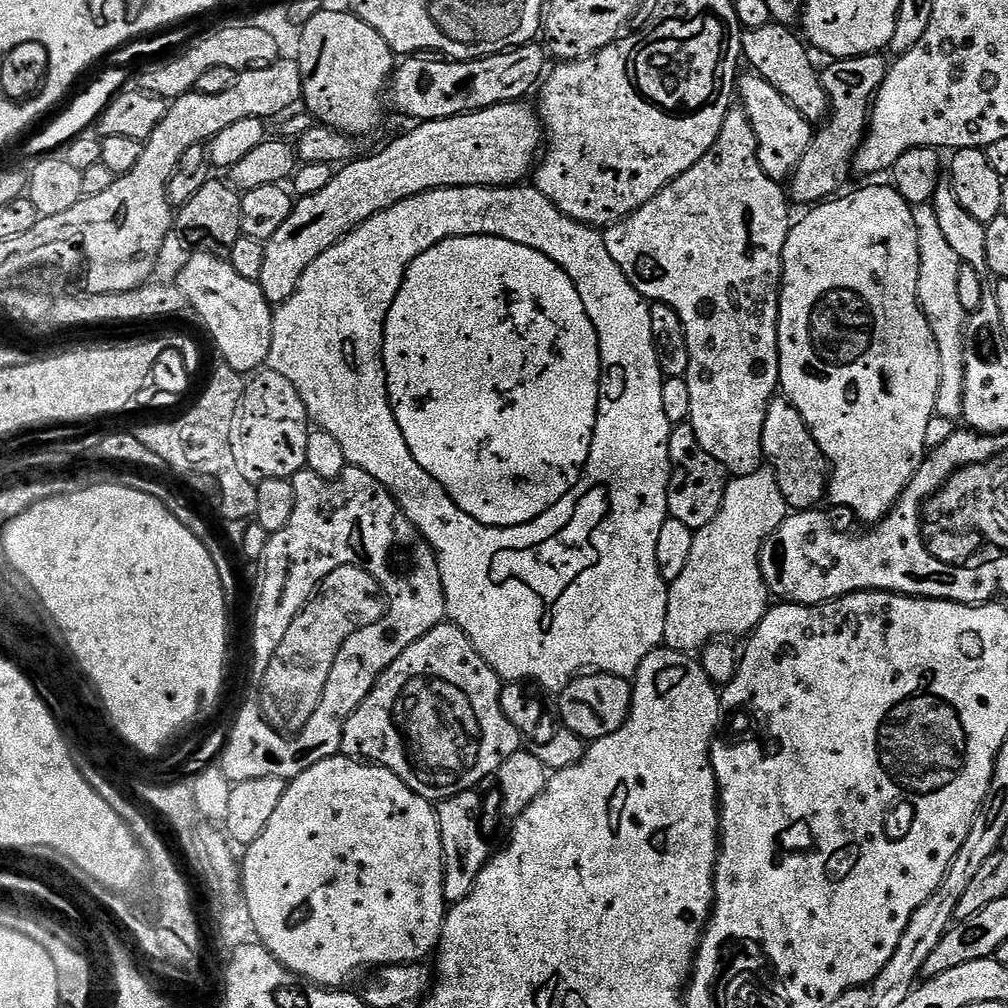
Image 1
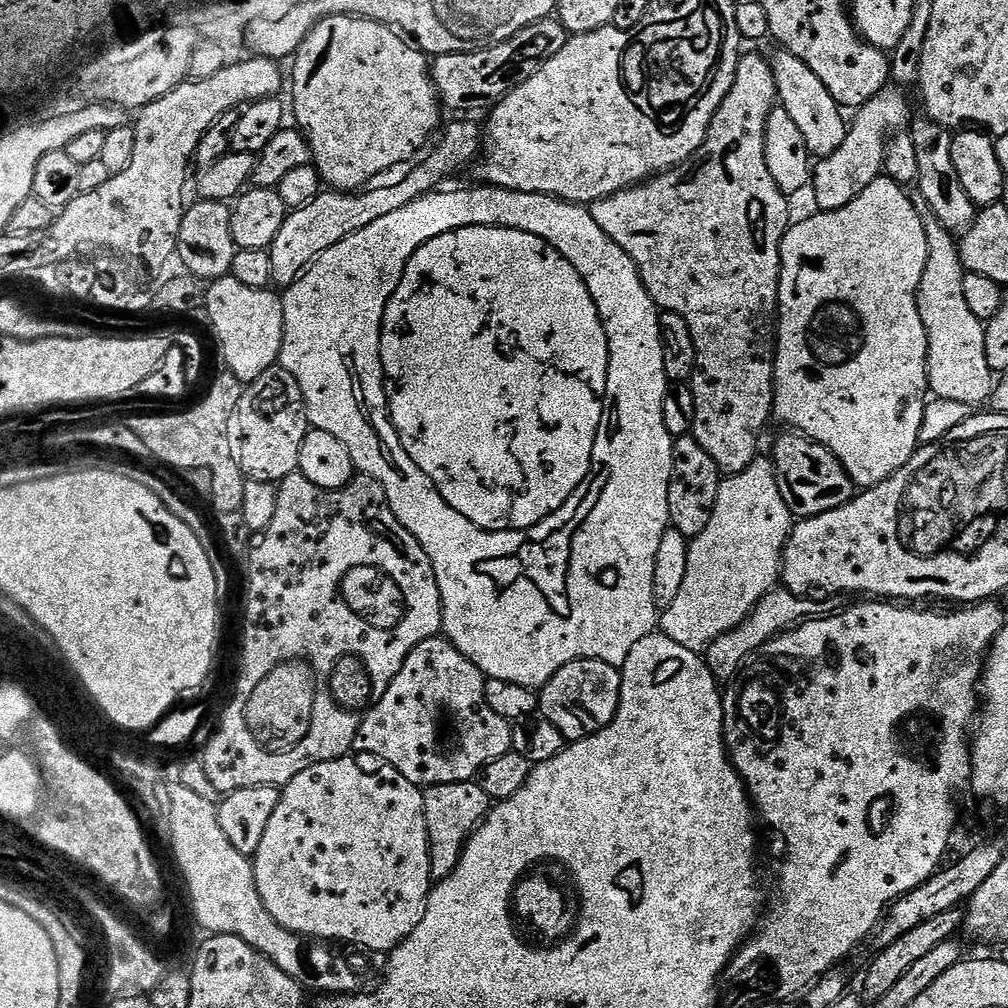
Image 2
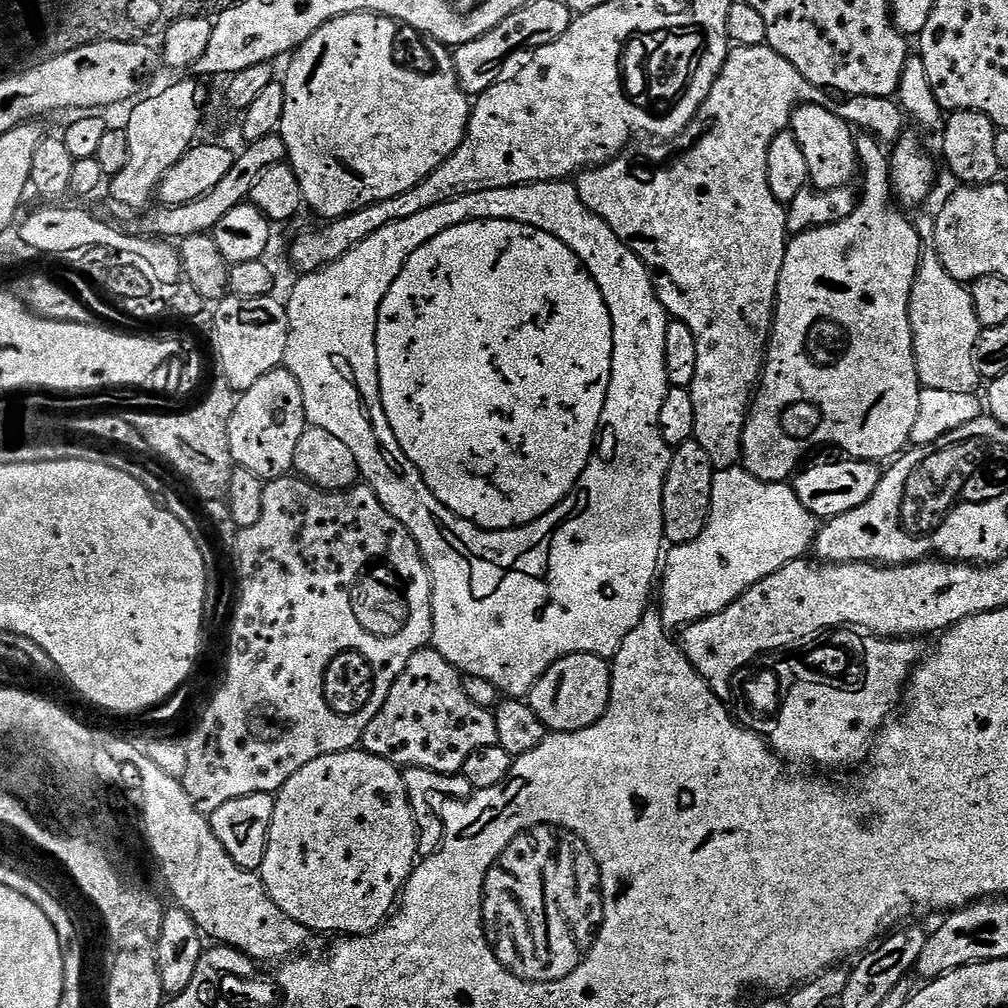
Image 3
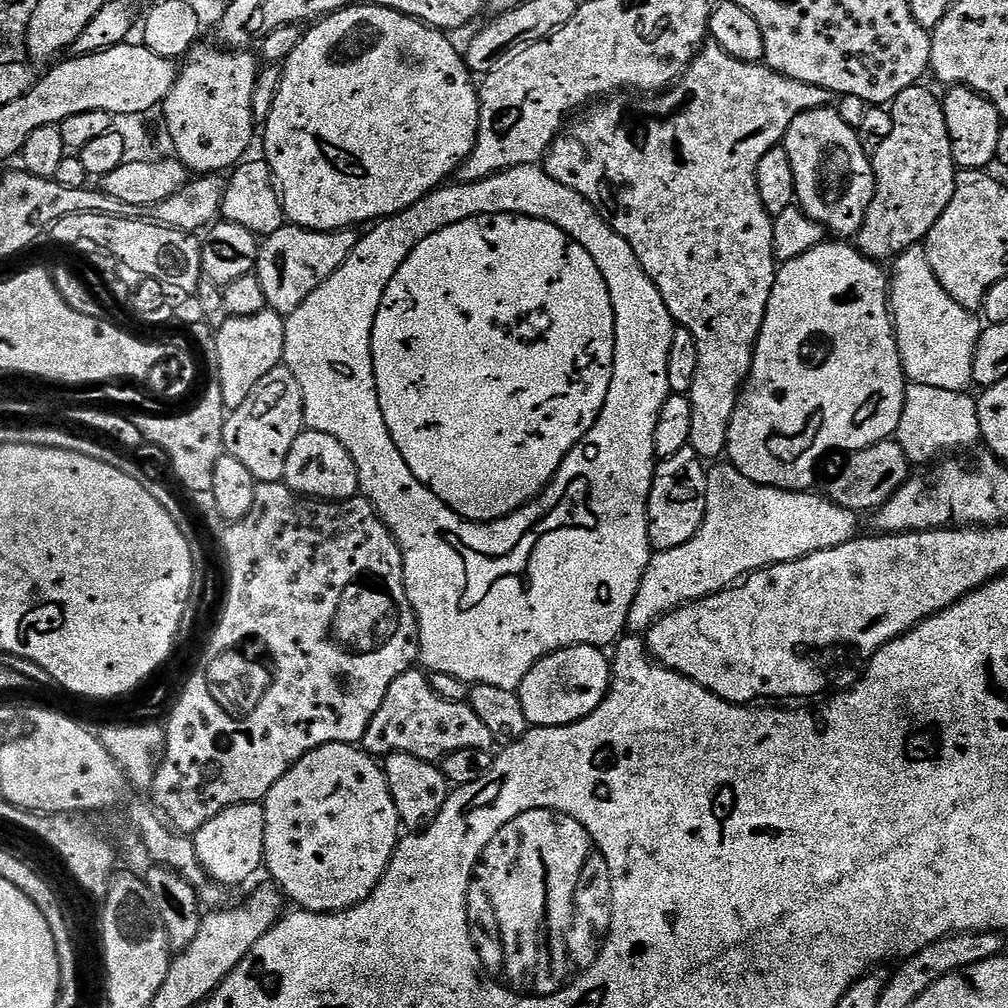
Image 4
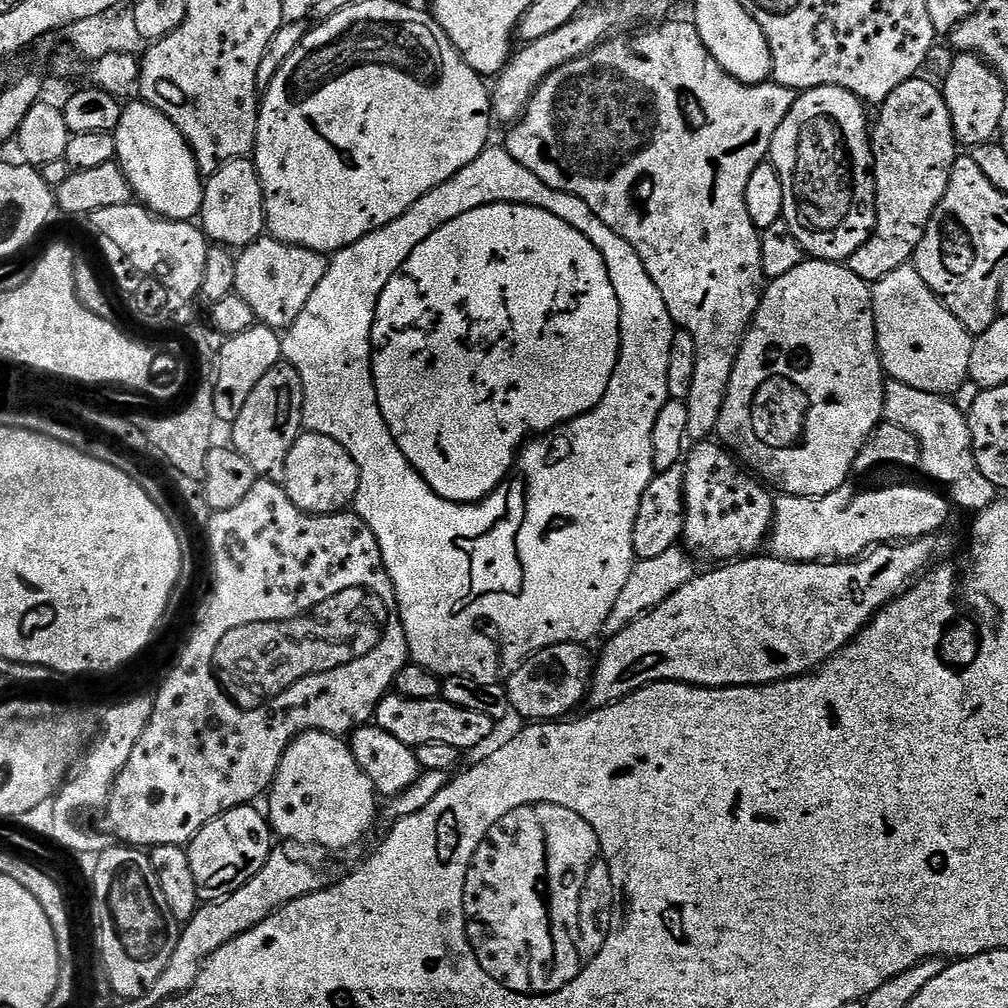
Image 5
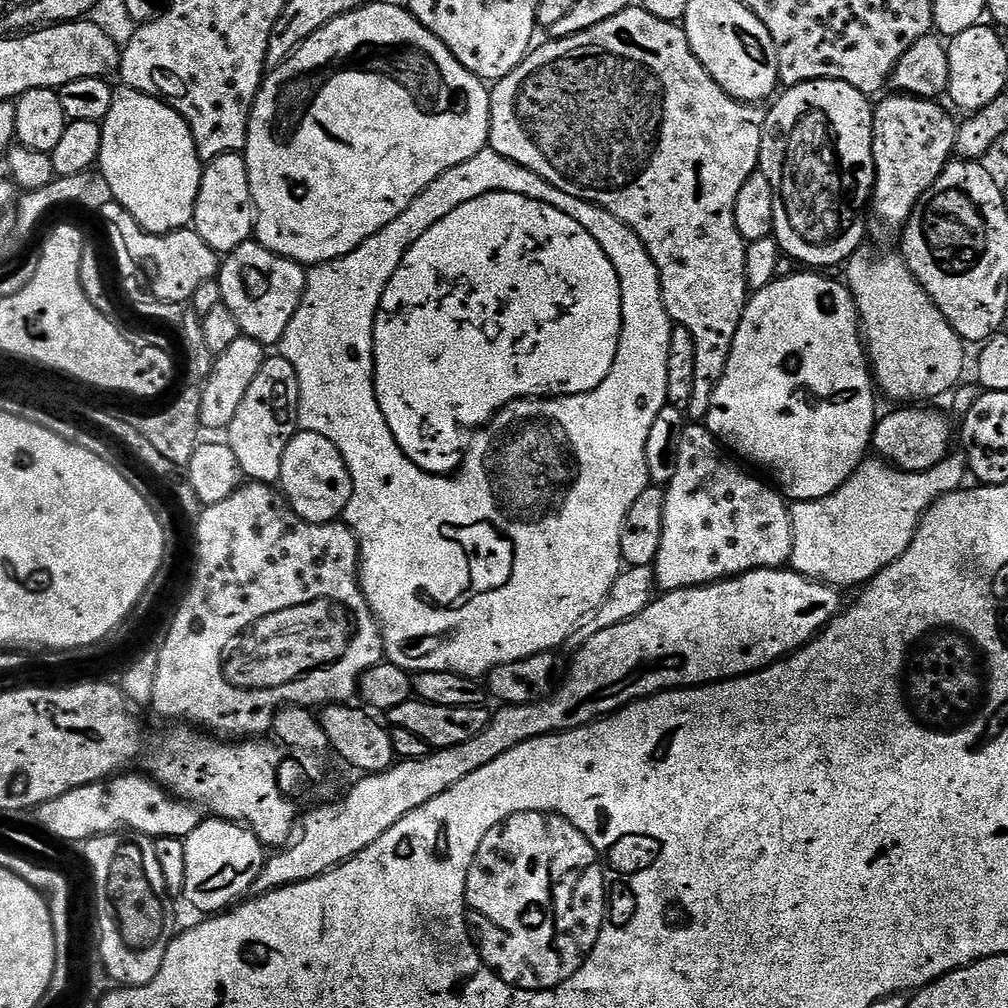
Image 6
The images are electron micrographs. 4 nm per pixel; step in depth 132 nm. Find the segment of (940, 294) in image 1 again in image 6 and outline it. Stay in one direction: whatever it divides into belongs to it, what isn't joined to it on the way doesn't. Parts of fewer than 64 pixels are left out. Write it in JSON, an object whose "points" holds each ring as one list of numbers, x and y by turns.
{"points":[[862,246,846,261,846,268,849,268,846,287,856,299,867,355,880,356,880,369,874,373,879,391,886,392,892,400,900,400,896,402,924,402,927,396,940,396,950,391,964,372,965,341,946,322,914,274,908,271,903,255,872,256,868,246]]}

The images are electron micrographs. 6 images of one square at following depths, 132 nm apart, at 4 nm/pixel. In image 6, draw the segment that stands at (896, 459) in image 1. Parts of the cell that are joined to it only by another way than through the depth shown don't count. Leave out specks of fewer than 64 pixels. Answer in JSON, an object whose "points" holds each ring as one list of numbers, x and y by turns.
{"points":[[800,270,797,276,781,275,770,286,751,293,748,305,744,307,738,334,734,334,734,346,730,350,726,370,710,398,710,410,706,417,706,426,729,453,737,452,732,454,739,457,741,461,749,460,753,464,751,465,753,469,761,468,756,470,763,473,792,502,821,500,842,487,856,472,856,467,863,464,869,455,872,448,872,431,876,429,878,419,878,411,876,412,878,392,874,387,874,376,870,371,869,357,866,355,866,344,862,339,862,325,860,314,856,311,856,299,852,297,852,291,841,281,839,284,828,276,831,275,817,274,812,270]]}

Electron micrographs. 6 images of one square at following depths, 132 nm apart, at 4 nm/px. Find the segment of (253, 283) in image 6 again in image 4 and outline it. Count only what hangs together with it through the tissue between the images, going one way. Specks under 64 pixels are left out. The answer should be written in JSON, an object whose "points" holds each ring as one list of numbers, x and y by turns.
{"points":[[295,226,279,228,274,230,274,234,263,237,254,274,258,282,262,282,269,309,279,312,285,318,298,310,298,306,302,306,302,302,306,302,306,298,310,298,310,294,314,294,314,290,318,290,318,286,322,286,322,282,326,282,326,278,330,278,330,274,334,274,334,270,338,270,342,262,346,262,360,238,361,233,356,228,340,228,337,232,315,232,309,228]]}

